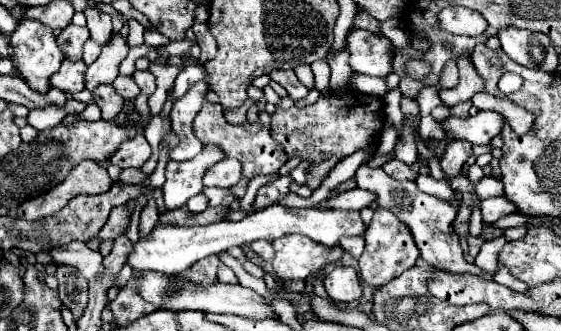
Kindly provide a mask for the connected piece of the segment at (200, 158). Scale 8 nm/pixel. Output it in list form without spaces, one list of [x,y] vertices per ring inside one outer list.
[[[203,147],[203,151],[191,159],[191,161],[169,161],[165,171],[165,185],[163,185],[163,201],[167,211],[179,209],[187,203],[189,197],[197,195],[203,189],[201,177],[203,169],[215,165],[215,161],[221,161],[223,155],[217,147]]]

